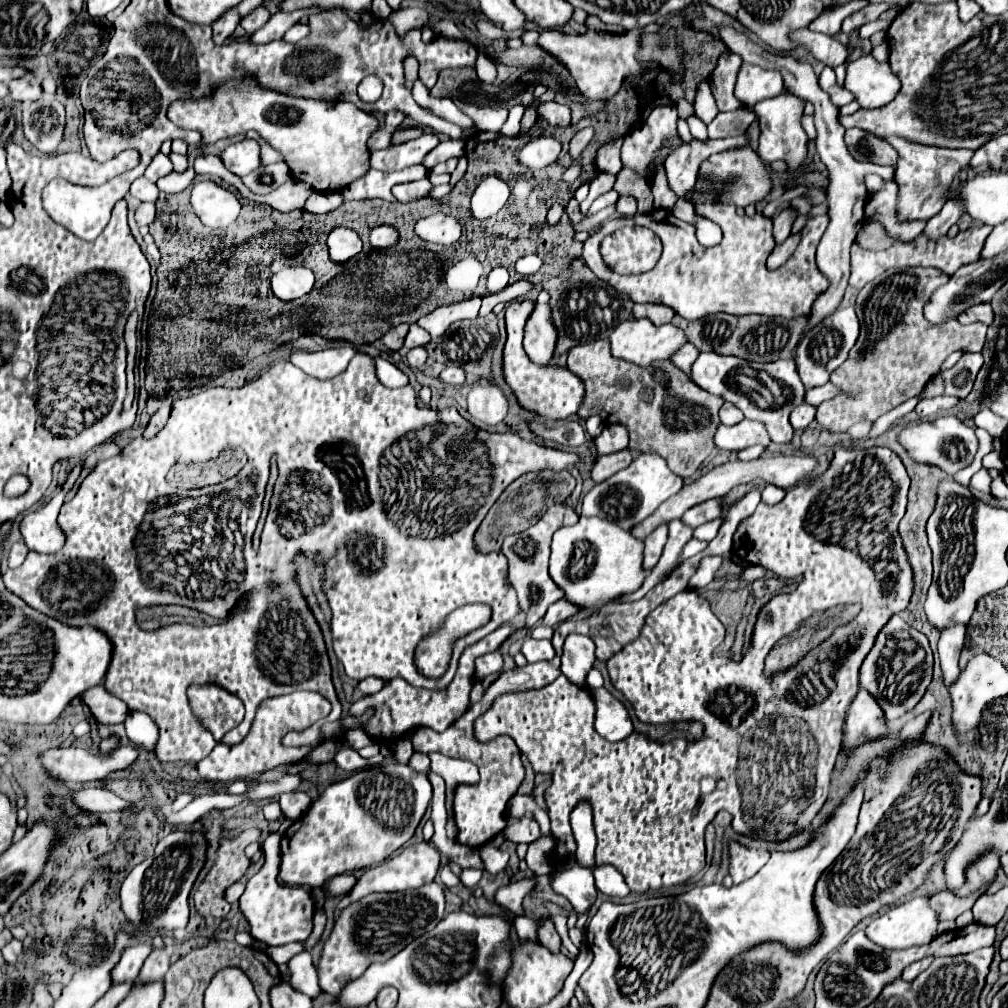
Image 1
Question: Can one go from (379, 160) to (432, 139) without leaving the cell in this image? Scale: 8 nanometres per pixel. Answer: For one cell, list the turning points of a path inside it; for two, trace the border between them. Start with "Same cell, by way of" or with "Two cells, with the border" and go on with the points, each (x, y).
Same cell, by way of (384, 153)

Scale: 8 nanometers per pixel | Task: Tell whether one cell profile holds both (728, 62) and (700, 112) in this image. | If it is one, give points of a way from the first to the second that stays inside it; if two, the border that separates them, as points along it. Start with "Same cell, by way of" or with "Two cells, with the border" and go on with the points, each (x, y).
Two cells, with the border (709, 80), (713, 96), (716, 100), (716, 107), (719, 109), (719, 113)

